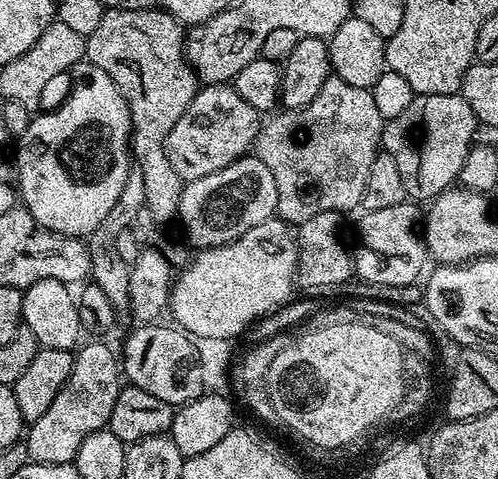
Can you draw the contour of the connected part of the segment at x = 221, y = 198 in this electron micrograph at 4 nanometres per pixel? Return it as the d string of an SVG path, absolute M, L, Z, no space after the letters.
M242 157L207 177L188 180L175 207L185 230L184 238L194 248L222 247L243 237L247 229L255 229L255 225L263 225L263 221L277 215L275 177L271 177L271 169L263 161Z

